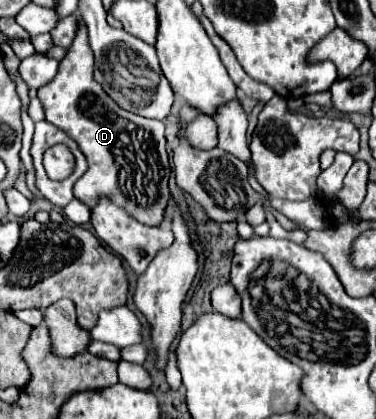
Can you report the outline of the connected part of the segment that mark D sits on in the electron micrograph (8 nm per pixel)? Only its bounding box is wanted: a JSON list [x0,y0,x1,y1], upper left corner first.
[38,22,170,226]

